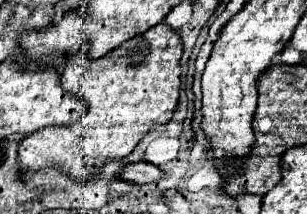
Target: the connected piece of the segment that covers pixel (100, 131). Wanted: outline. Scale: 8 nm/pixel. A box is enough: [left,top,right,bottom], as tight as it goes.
[18,25,182,179]

